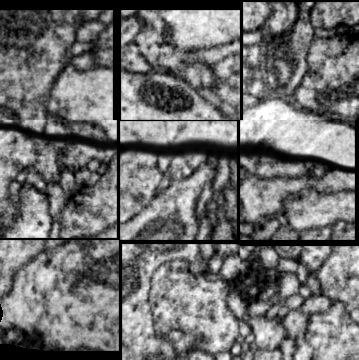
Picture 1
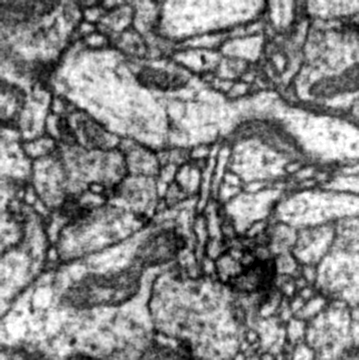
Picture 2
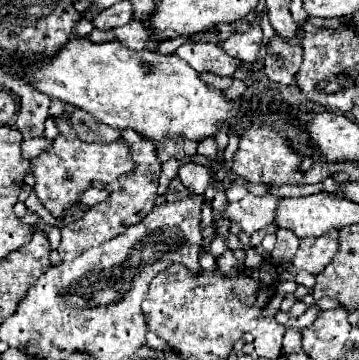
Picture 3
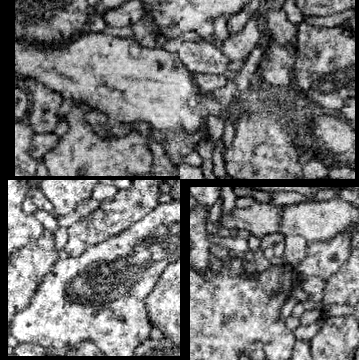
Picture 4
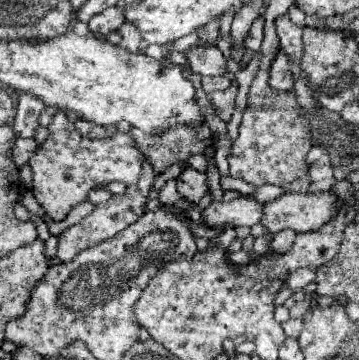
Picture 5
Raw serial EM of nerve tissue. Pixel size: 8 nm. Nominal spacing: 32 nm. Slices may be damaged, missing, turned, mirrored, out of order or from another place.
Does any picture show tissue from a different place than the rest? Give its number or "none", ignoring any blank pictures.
none

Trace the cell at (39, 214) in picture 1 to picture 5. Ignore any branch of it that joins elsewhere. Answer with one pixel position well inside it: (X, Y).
(3, 291)

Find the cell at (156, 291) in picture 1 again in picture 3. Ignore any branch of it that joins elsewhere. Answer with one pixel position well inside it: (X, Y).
(202, 316)

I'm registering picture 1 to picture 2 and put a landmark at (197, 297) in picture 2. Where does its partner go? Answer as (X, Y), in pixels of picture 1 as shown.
(196, 290)

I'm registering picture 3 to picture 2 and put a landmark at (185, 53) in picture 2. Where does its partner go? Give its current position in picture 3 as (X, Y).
(185, 47)

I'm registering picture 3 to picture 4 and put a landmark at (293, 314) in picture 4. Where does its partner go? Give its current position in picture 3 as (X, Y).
(283, 307)

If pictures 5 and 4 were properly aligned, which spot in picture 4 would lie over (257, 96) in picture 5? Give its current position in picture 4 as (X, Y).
(252, 94)

